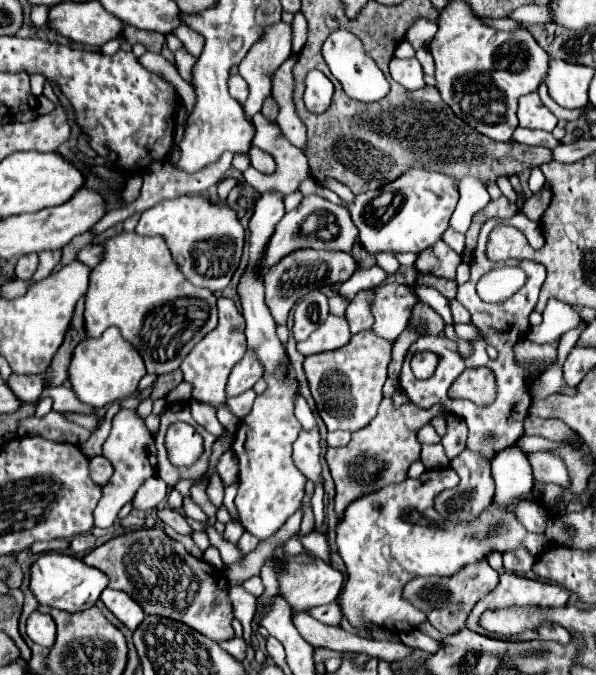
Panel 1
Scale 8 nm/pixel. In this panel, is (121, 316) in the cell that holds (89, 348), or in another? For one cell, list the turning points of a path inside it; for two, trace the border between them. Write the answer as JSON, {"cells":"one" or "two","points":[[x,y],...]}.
{"cells":"two","points":[[86,337],[99,337],[107,328],[116,326],[121,331],[123,338],[137,349],[148,373]]}

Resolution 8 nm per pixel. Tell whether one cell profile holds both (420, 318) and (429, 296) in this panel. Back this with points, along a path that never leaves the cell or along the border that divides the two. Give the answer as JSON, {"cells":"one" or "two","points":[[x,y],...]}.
{"cells":"two","points":[[418,301],[424,304],[428,304],[428,306],[431,306],[443,318],[444,322],[446,322],[446,325]]}

